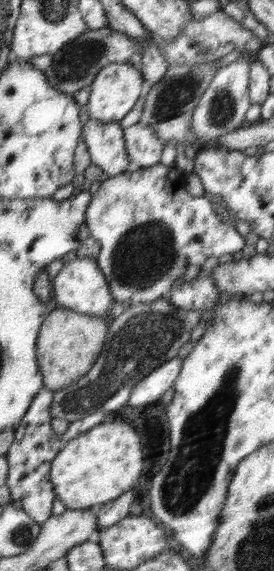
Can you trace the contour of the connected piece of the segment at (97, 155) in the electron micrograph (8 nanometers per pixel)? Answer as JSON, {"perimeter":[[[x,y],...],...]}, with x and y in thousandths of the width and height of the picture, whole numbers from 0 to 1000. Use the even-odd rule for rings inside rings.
{"perimeter":[[[332,207],[299,226],[332,285],[347,285],[398,312],[460,301],[474,289],[449,229],[423,212],[380,217]]]}

